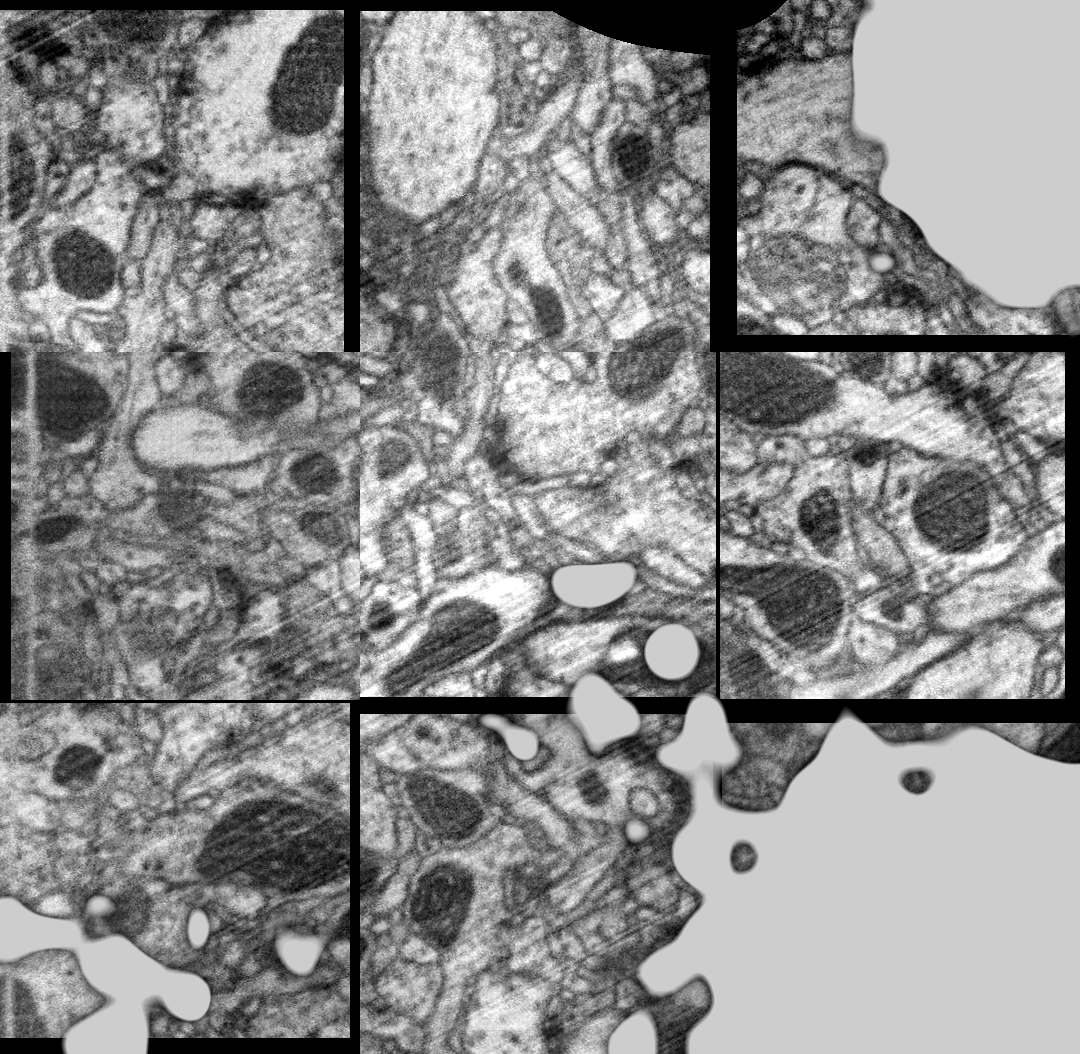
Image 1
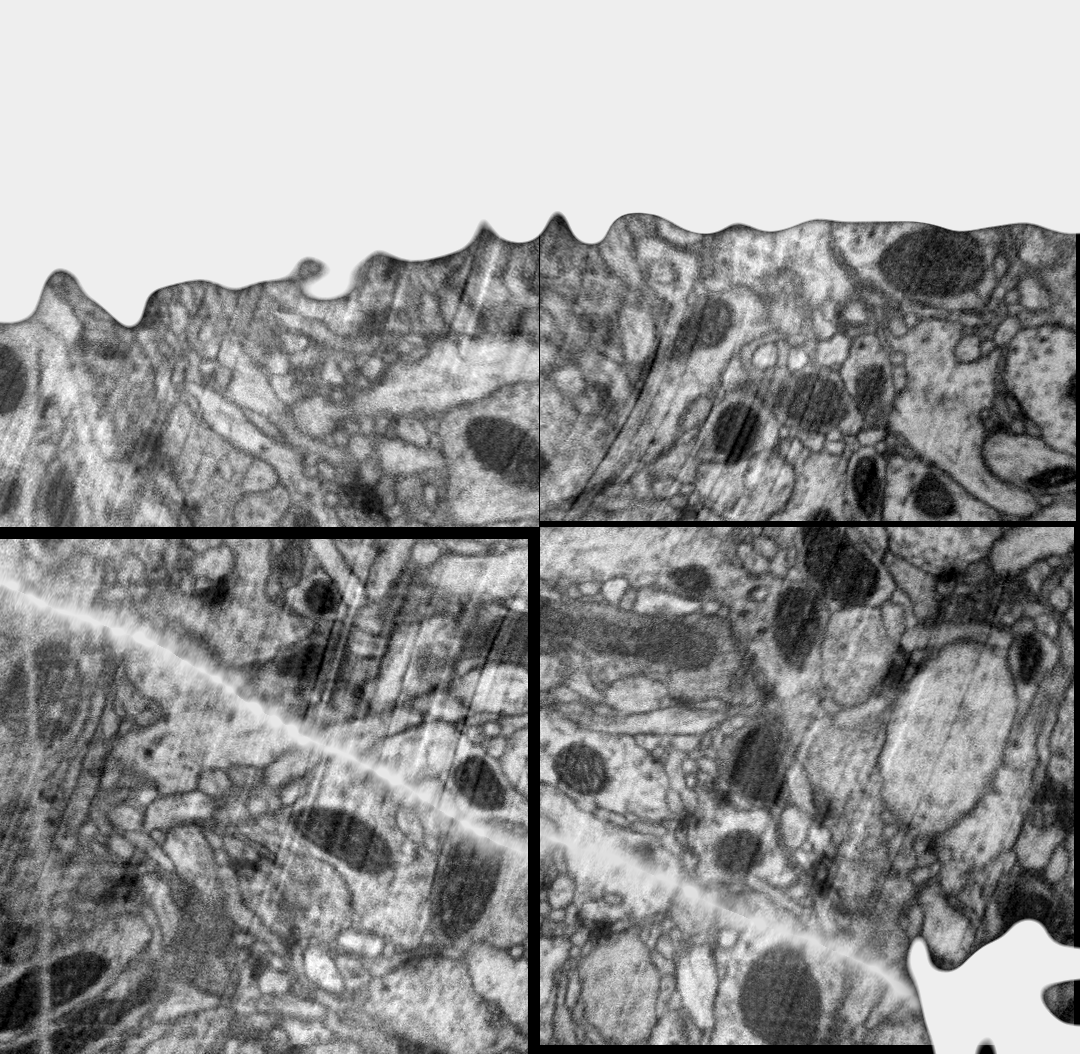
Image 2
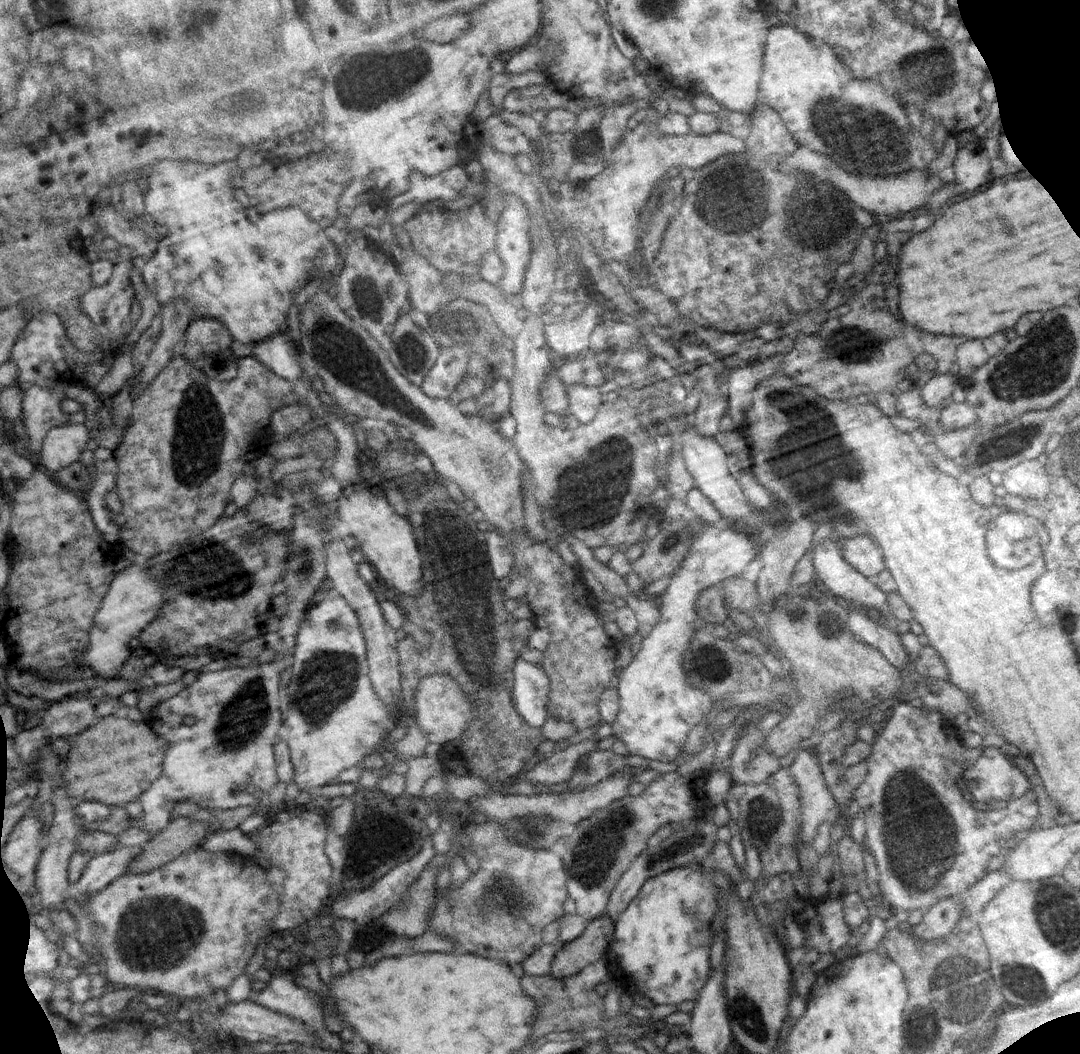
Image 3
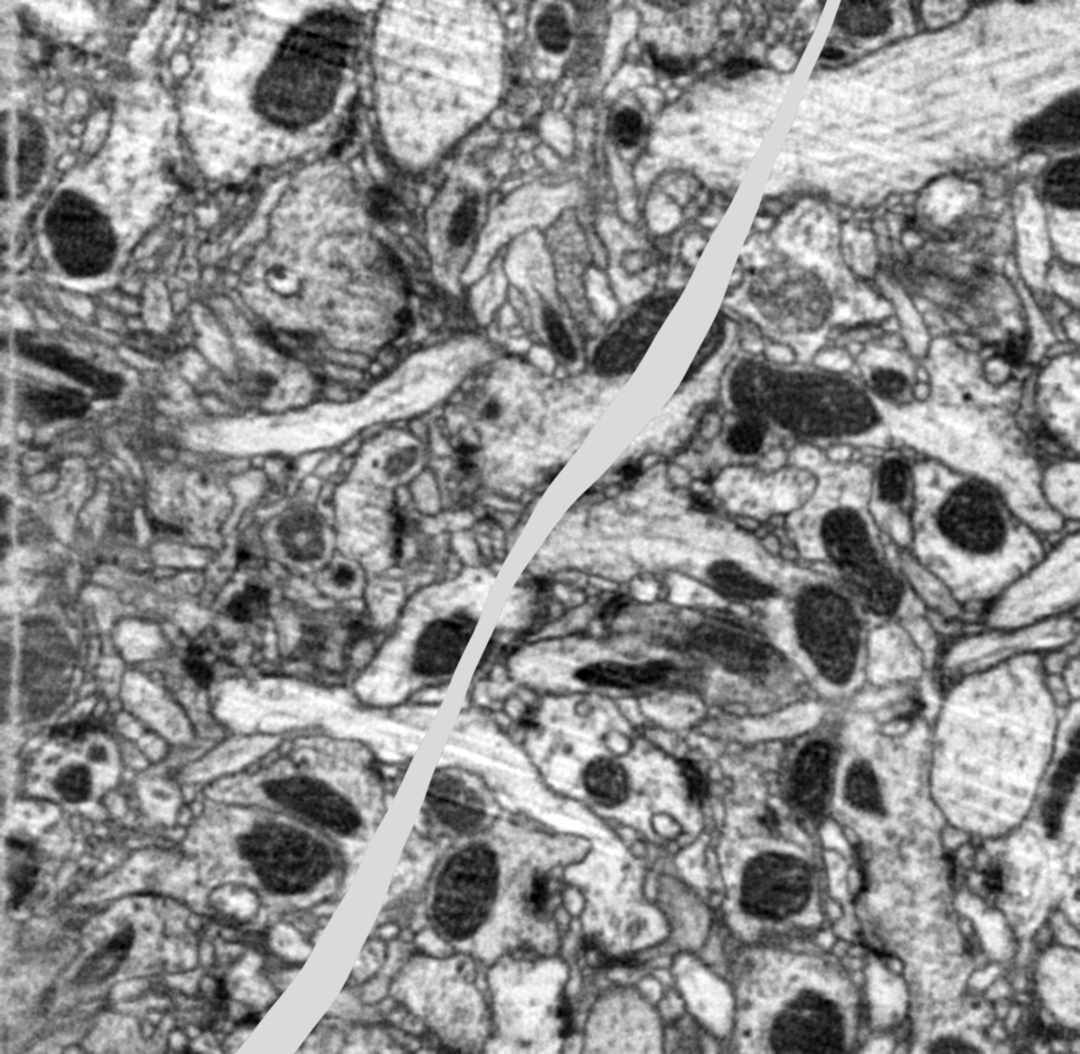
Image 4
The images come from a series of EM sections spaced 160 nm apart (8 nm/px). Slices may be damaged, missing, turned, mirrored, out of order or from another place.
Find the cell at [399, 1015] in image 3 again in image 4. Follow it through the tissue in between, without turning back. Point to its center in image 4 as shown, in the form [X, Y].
[997, 731]

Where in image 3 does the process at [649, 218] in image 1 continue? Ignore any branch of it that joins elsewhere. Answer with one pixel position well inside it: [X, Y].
[866, 558]

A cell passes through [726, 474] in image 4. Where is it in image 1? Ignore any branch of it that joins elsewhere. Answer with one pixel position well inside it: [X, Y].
[766, 481]

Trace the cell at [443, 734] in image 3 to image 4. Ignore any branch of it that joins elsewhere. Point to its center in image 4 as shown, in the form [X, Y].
[675, 710]

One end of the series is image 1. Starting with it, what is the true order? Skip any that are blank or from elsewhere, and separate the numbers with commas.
1, 4, 2, 3

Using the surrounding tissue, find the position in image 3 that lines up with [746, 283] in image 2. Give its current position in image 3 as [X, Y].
[836, 628]

